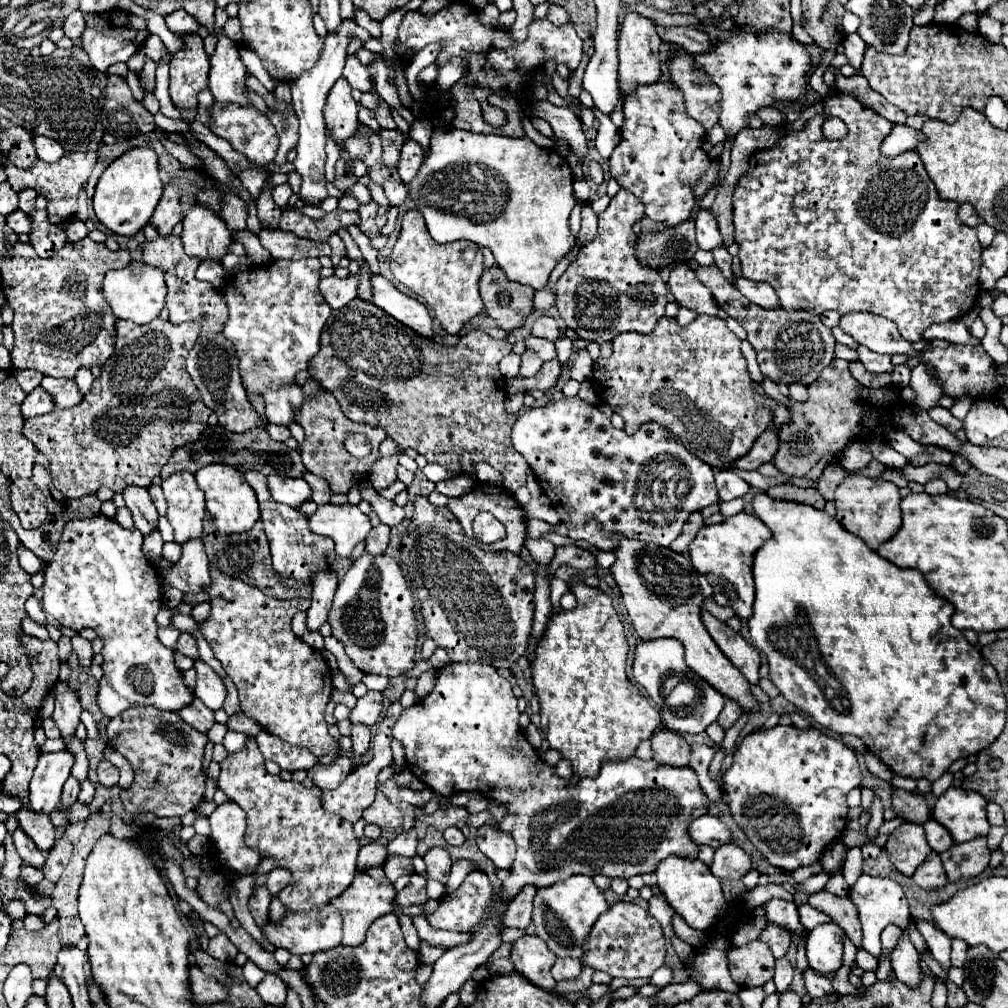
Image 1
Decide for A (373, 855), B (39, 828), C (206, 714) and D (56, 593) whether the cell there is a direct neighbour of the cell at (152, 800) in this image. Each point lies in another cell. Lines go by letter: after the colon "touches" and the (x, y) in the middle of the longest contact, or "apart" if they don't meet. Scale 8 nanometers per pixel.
A: apart
B: apart
C: touches (189, 724)
D: touches (146, 706)

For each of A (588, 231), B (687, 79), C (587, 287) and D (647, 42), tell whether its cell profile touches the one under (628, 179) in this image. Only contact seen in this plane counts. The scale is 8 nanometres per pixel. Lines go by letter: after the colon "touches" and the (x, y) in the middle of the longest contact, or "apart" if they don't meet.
A: apart
B: touches (685, 106)
C: touches (635, 197)
D: touches (638, 87)

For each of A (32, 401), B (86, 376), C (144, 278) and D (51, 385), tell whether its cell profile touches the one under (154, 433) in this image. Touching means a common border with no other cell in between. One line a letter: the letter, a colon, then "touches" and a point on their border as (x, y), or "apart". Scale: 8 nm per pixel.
A: touches (40, 415)
B: touches (89, 388)
C: touches (138, 323)
D: touches (70, 407)

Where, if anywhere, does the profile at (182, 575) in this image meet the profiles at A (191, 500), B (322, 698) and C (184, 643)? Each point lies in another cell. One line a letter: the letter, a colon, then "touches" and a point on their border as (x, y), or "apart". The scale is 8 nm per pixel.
A: touches (189, 539)
B: touches (208, 576)
C: apart

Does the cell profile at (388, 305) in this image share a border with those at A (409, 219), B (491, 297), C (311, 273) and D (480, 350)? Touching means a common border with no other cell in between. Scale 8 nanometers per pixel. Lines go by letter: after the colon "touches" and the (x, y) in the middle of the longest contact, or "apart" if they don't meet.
A: touches (427, 307)
B: apart
C: apart
D: touches (401, 322)

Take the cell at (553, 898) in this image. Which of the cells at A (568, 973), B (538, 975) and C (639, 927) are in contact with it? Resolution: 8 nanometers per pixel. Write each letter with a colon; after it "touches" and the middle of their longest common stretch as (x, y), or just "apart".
A: touches (569, 957)
B: touches (547, 945)
C: touches (590, 931)

